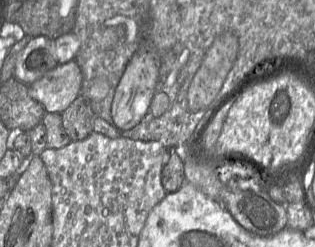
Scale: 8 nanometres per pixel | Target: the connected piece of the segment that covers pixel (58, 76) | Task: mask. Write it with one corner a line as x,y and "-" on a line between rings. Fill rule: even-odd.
75,60
58,64
46,72
40,79
28,86
30,96
39,102
46,113
62,113
69,105
81,95
82,73

